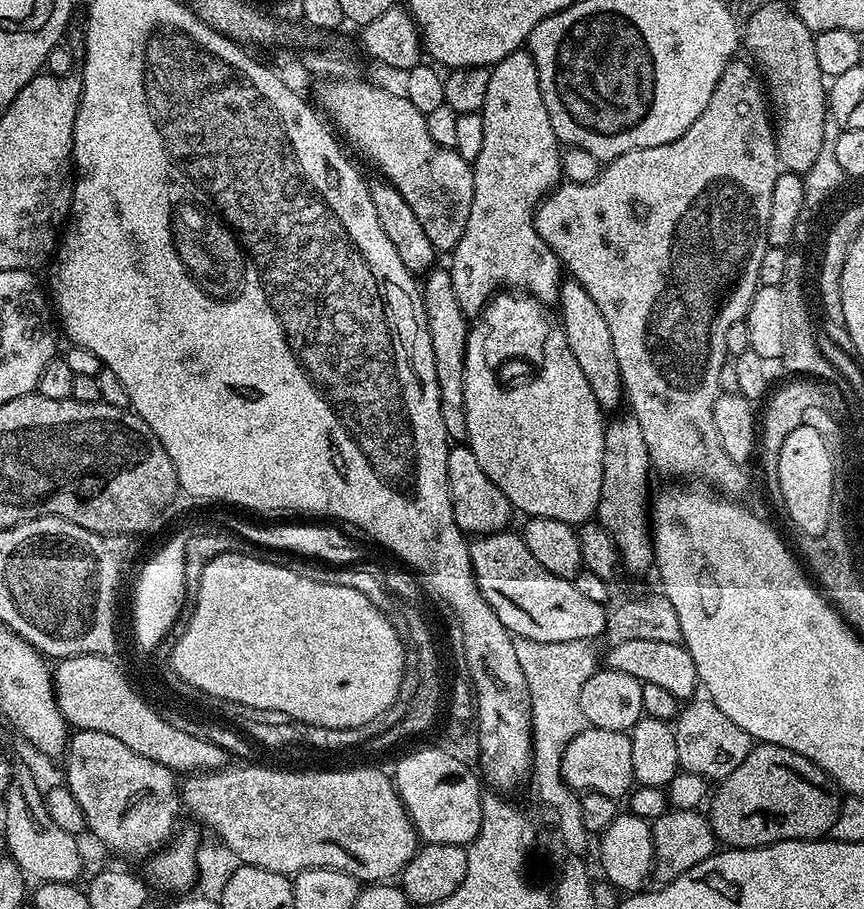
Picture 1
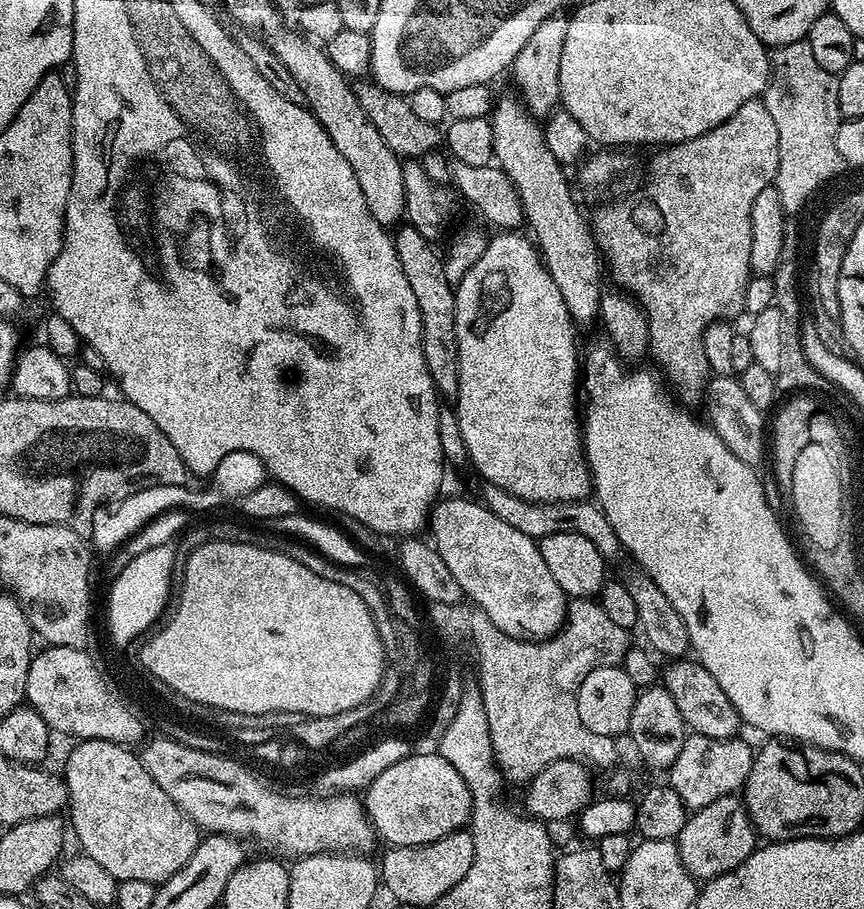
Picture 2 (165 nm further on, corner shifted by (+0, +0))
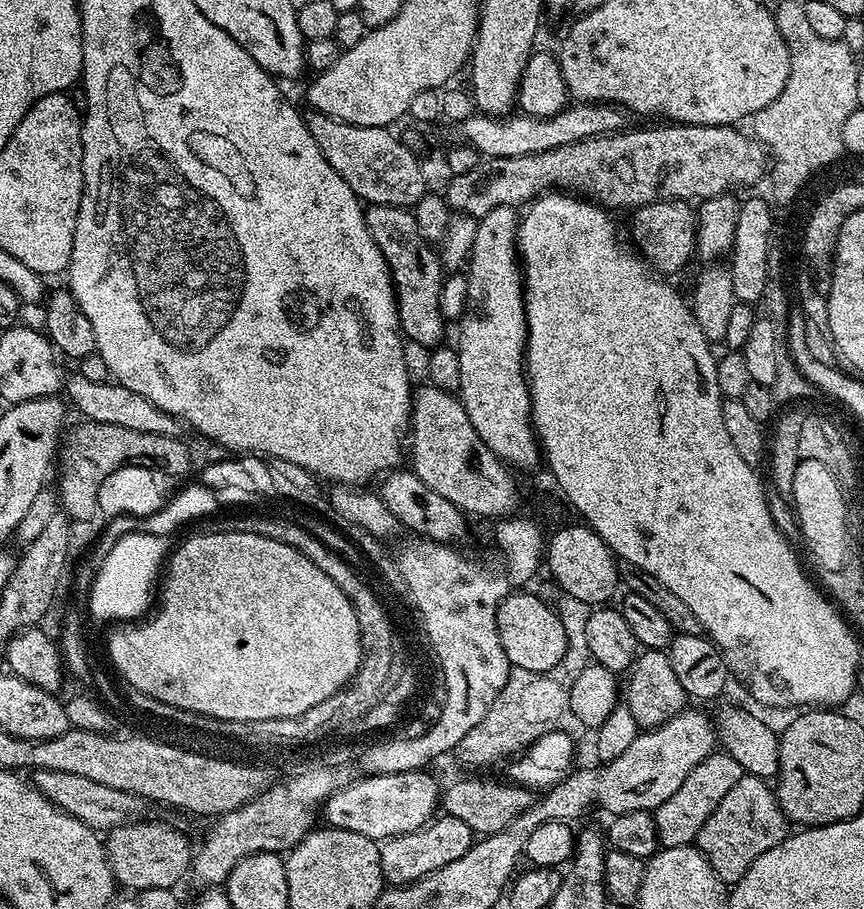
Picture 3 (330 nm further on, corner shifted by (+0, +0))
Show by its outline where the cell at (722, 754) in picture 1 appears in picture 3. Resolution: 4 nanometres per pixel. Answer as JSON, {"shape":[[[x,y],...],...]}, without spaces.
{"shape":[[[723,750],[711,752],[706,759],[698,762],[698,766],[690,770],[686,782],[678,786],[678,791],[654,810],[660,848],[692,844],[702,826],[706,826],[706,818],[710,818],[710,814],[718,810],[718,802],[726,798],[726,793],[736,785],[738,778],[744,775],[746,775],[744,768],[738,766],[738,762],[734,762],[734,758],[730,758]]]}

